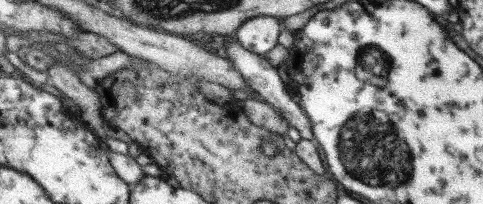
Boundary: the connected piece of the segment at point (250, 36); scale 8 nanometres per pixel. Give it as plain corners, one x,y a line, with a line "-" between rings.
258,16
245,21
232,36
245,49
262,56
278,44
280,29
277,18

